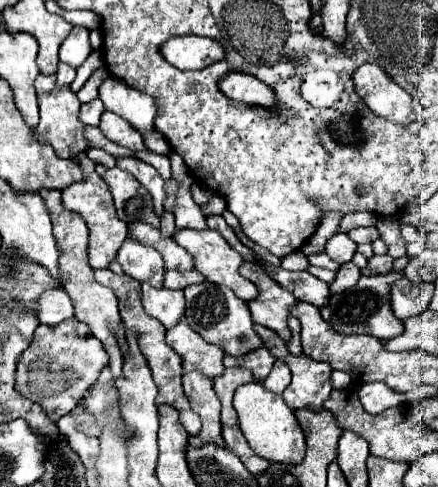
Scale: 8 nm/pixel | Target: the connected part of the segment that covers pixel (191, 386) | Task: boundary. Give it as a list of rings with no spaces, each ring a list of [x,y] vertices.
[[[184,374],[184,394],[194,412],[202,418],[202,428],[198,436],[190,436],[190,446],[206,446],[218,444],[224,446],[222,440],[222,424],[220,424],[220,400],[212,390],[212,380],[202,378],[202,374]]]

